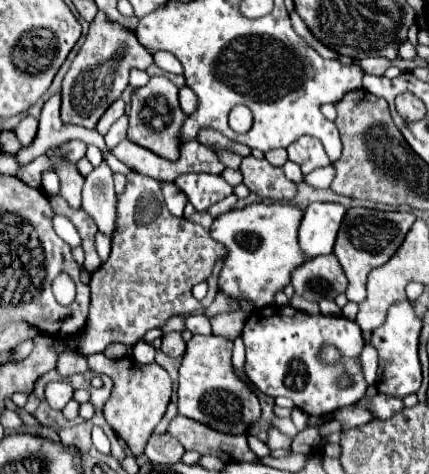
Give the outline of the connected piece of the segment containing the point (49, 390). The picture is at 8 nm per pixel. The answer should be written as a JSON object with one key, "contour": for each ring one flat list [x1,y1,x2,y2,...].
{"contour":[[59,380,59,382,49,382,45,386,45,400,53,410,63,410,63,406,73,398,73,388]]}

